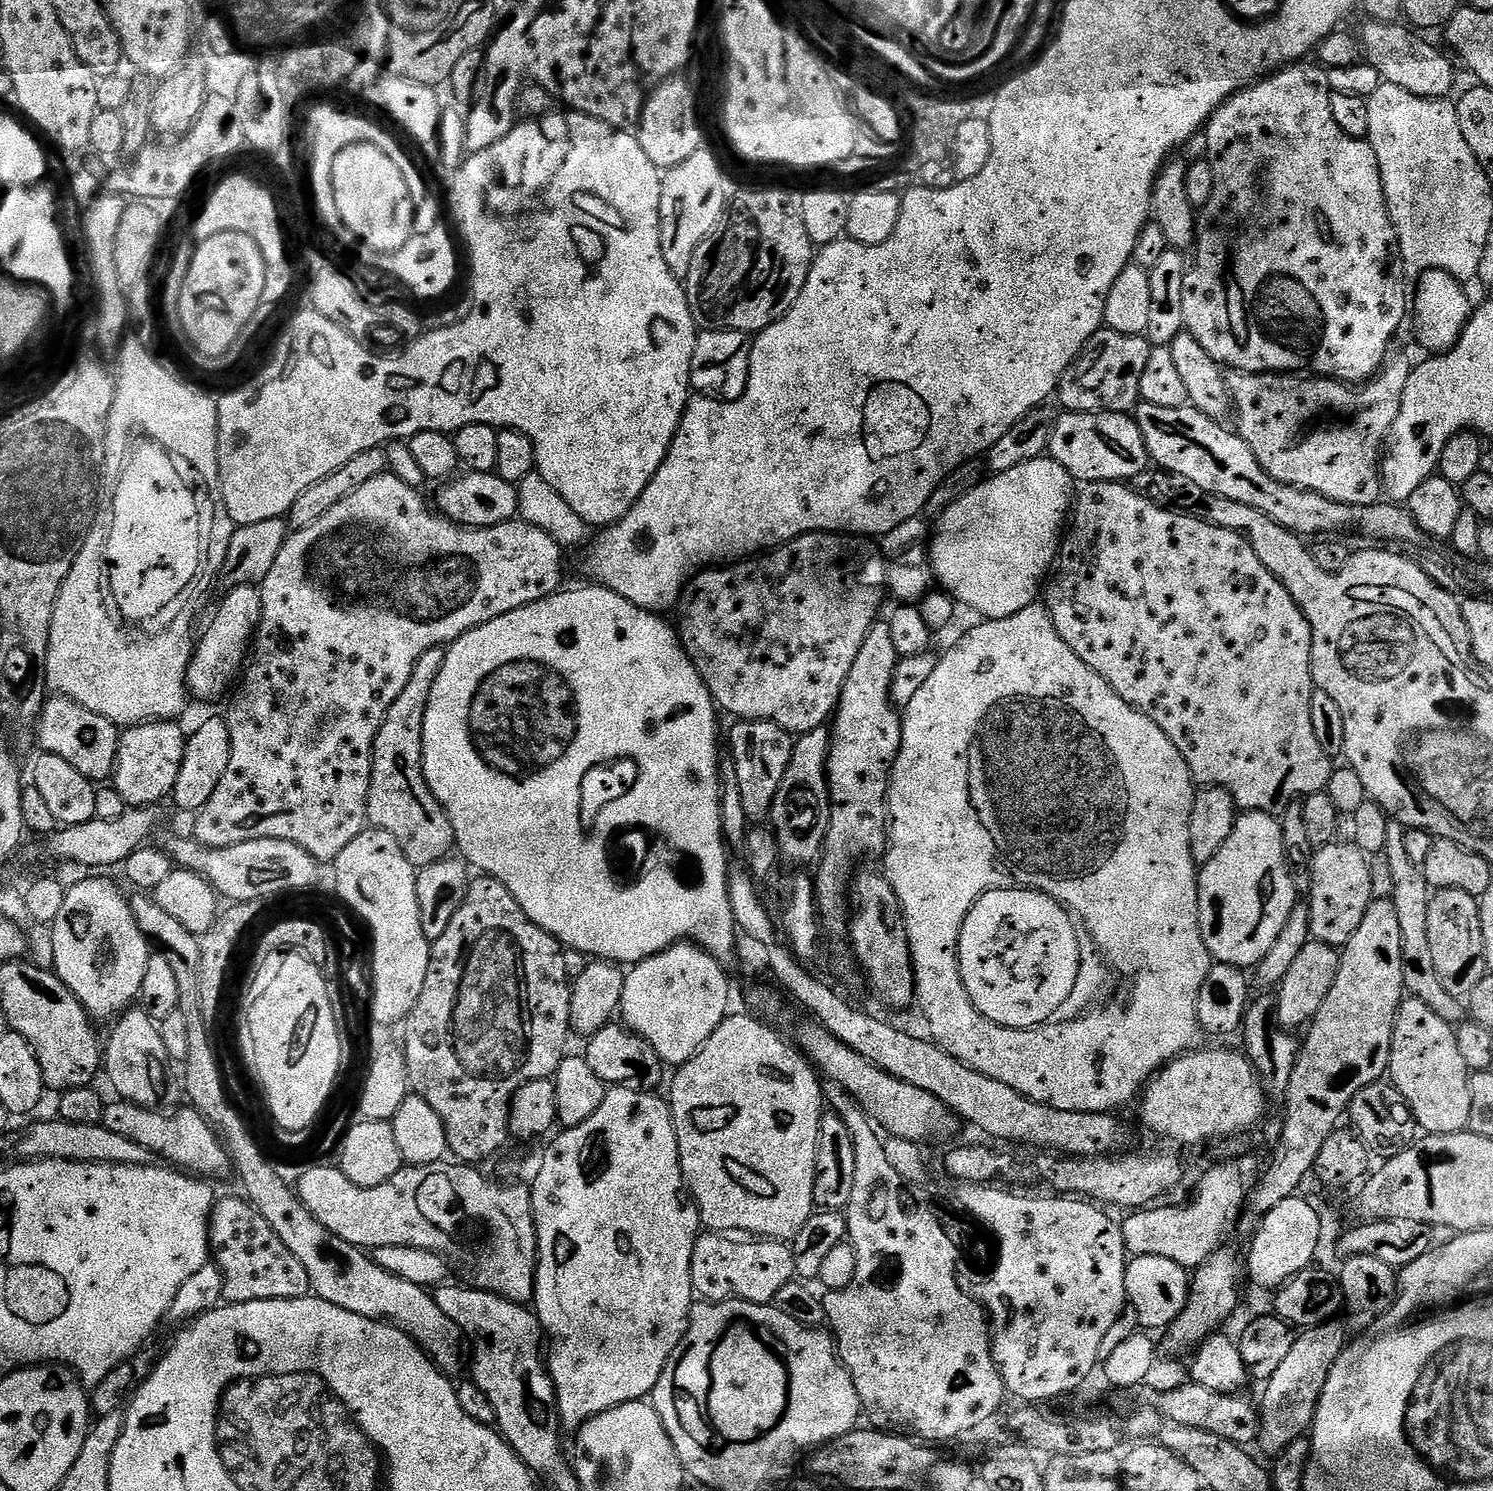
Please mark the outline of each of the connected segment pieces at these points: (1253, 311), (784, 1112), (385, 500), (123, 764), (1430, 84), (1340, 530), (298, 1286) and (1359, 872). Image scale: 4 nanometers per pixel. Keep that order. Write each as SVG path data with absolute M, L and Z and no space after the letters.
M1297 62L1295 64L1289 64L1257 80L1255 84L1250 84L1247 88L1240 89L1240 91L1235 92L1235 94L1208 119L1206 131L1203 133L1203 136L1205 135L1204 140L1208 143L1206 159L1210 170L1214 170L1214 190L1210 194L1210 202L1206 202L1206 206L1199 209L1198 212L1196 235L1194 237L1196 261L1194 261L1193 264L1191 261L1191 263L1185 267L1184 277L1182 278L1182 318L1184 319L1186 331L1198 342L1198 346L1202 346L1202 350L1206 350L1206 354L1210 354L1210 358L1214 358L1217 364L1223 366L1225 369L1238 372L1259 372L1261 374L1304 374L1311 369L1317 377L1357 385L1375 376L1376 373L1384 367L1390 356L1388 347L1392 344L1392 335L1399 330L1400 323L1402 323L1403 320L1405 323L1406 317L1409 315L1410 296L1409 293L1404 293L1404 272L1406 273L1406 268L1400 259L1400 244L1396 241L1396 231L1394 230L1392 219L1388 213L1388 203L1384 197L1384 187L1382 186L1382 174L1380 173L1378 158L1374 154L1374 150L1368 145L1367 139L1359 140L1358 138L1350 138L1350 134L1346 134L1338 127L1338 122L1334 122L1334 113L1330 111L1332 92L1328 86L1328 73L1319 63L1308 63L1309 62Z
M729 1014L724 1021L710 1034L710 1038L685 1064L675 1069L676 1077L672 1080L672 1096L670 1107L672 1121L676 1127L678 1138L678 1154L684 1175L685 1185L696 1201L696 1208L700 1212L700 1223L712 1234L740 1234L749 1232L752 1238L767 1238L781 1242L795 1240L798 1230L806 1226L814 1211L814 1174L816 1173L816 1143L820 1133L820 1117L826 1111L826 1101L822 1091L822 1080L815 1067L791 1043L787 1044L772 1028L767 1028L755 1015L735 1016Z
M385 470L380 476L370 478L370 482L362 482L354 494L342 498L338 506L326 510L318 522L292 532L282 550L278 550L278 558L274 558L270 574L266 574L259 585L262 602L260 627L256 629L250 659L235 689L236 697L226 711L230 730L230 766L226 766L226 774L222 774L218 790L210 794L210 802L206 802L206 806L202 806L194 816L194 838L199 844L206 848L225 848L238 842L274 838L302 846L302 850L306 850L306 854L313 856L317 862L335 862L338 854L342 854L342 850L346 850L346 846L350 846L358 834L366 831L372 777L372 743L384 721L386 710L390 710L394 698L398 698L406 682L410 682L410 674L421 654L431 648L451 645L453 640L465 636L471 628L487 620L510 614L510 610L518 610L538 602L544 596L553 596L561 591L560 579L564 576L564 556L560 553L563 552L562 546L554 537L546 534L546 530L538 530L538 526L519 518L489 528L466 528L463 524L449 520L419 495L421 493L417 489Z
M153 720L147 724L133 724L125 727L120 733L120 745L116 754L116 769L114 771L114 787L118 790L118 794L122 794L122 798L128 803L129 808L147 808L149 806L159 805L159 800L167 801L171 797L174 790L174 782L178 782L178 770L182 766L182 754L184 753L184 741L186 732L179 728L179 723L171 720Z
M1374 20L1365 25L1358 32L1362 56L1370 66L1374 66L1374 70L1378 70L1383 83L1402 86L1402 90L1410 90L1410 94L1418 94L1418 98L1443 100L1449 95L1456 72L1451 62L1434 45L1427 44L1420 37L1423 35L1400 22L1383 24Z
M1141 402L1134 409L1134 419L1146 442L1148 459L1157 469L1182 474L1182 478L1190 478L1194 486L1210 494L1242 502L1242 506L1250 506L1266 514L1266 518L1278 522L1278 526L1288 532L1295 532L1301 538L1365 532L1368 536L1381 536L1384 540L1397 540L1400 544L1425 543L1424 531L1416 525L1407 507L1399 503L1381 502L1358 506L1334 502L1317 492L1278 482L1278 478L1262 470L1254 450L1250 450L1248 443L1239 434L1232 430L1227 432L1220 420L1211 420L1196 408L1185 406L1166 410L1162 406Z
M237 1196L217 1199L208 1219L208 1246L211 1259L221 1272L223 1299L230 1304L245 1304L255 1300L297 1300L309 1295L302 1262L286 1250L282 1238L270 1230L266 1218L247 1199Z
M1333 842L1315 849L1312 857L1312 889L1306 893L1312 939L1337 950L1354 938L1362 914L1372 905L1369 857L1351 842Z

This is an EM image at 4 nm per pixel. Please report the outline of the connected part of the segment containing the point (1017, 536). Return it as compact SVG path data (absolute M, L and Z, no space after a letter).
M1051 458L1023 460L1014 466L1014 470L997 472L981 479L965 496L960 496L939 513L937 520L940 521L936 529L931 529L930 564L932 560L932 572L940 583L937 585L957 605L973 608L984 620L1010 618L1010 614L1018 614L1018 610L1026 610L1026 606L1037 603L1042 585L1055 565L1062 533L1074 504L1072 487L1072 475Z

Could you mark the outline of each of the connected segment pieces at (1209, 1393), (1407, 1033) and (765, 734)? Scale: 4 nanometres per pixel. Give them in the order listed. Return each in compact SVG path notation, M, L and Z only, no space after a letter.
M1191 1382L1184 1383L1181 1388L1159 1393L1155 1397L1161 1417L1170 1422L1178 1422L1178 1426L1190 1426L1198 1430L1210 1430L1210 1434L1218 1434L1218 1438L1226 1438L1241 1446L1248 1446L1257 1439L1260 1431L1260 1414L1255 1403L1247 1400L1247 1395L1218 1394L1214 1390L1206 1390L1206 1386L1198 1386Z
M1411 998L1400 1001L1387 1075L1391 1087L1402 1094L1417 1125L1425 1133L1437 1136L1467 1129L1470 1118L1470 1071L1458 1051L1456 1028L1438 1018L1426 1002Z
M742 720L733 723L732 733L727 733L726 744L732 747L730 758L734 762L734 770L738 770L738 790L742 790L742 810L753 820L760 820L769 815L774 802L774 794L778 794L778 782L782 782L782 774L786 774L786 766L790 762L793 733L787 732L778 722L769 720Z

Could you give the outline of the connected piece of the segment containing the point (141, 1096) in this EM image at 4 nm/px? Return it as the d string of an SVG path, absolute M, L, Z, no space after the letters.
M133 1006L112 1026L112 1033L108 1040L106 1036L106 1043L102 1048L102 1068L105 1073L108 1071L108 1080L117 1092L115 1095L121 1100L129 1100L139 1108L156 1108L164 1096L164 1083L168 1080L164 1064L169 1063L157 1021L147 1016L143 1008Z

